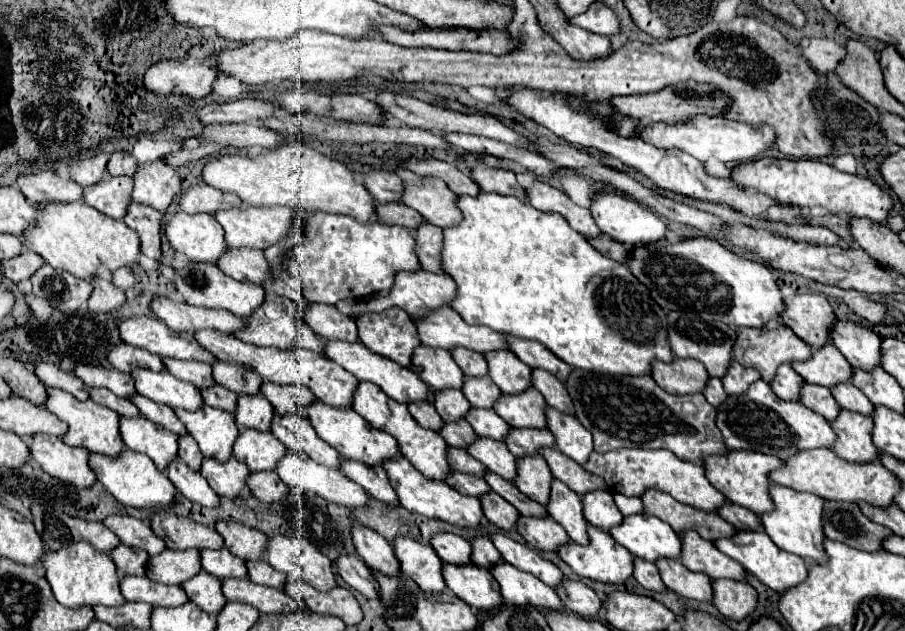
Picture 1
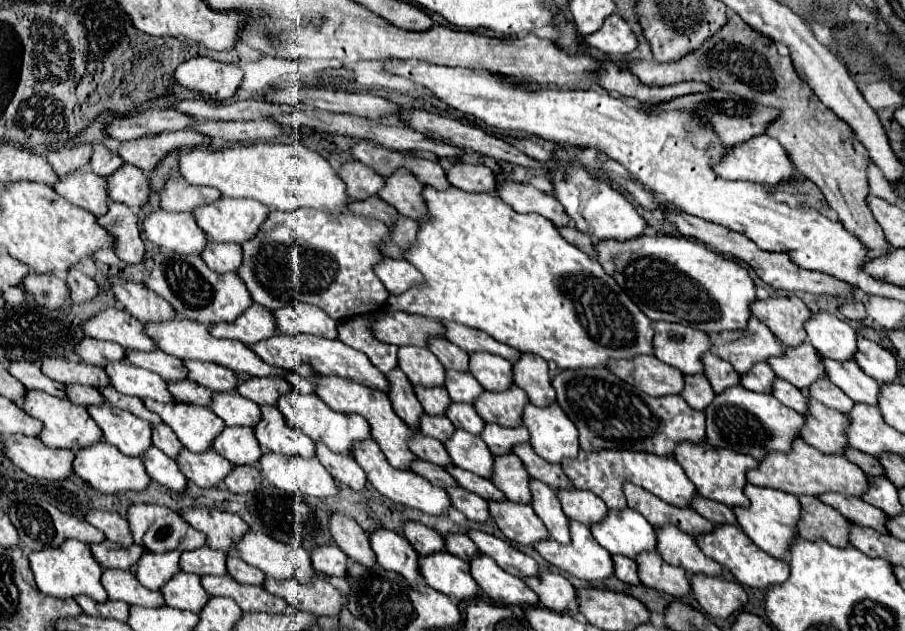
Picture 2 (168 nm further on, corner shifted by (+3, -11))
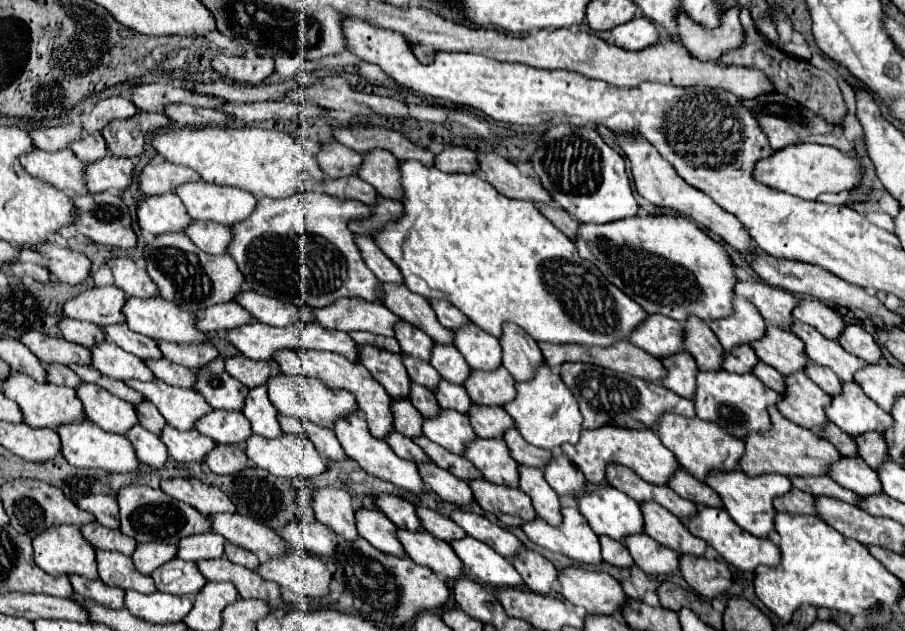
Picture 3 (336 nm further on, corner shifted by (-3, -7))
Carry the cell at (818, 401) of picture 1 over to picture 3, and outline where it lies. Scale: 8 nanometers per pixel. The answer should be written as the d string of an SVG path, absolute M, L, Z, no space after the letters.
M759 363L753 371L755 371L755 377L759 377L769 389L773 389L777 393L785 391L785 377L779 371L775 371L773 367L769 367L765 363Z

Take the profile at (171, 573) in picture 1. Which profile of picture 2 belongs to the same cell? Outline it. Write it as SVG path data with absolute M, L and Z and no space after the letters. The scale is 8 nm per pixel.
M145 551L135 565L135 577L151 591L159 591L179 569L179 551L149 553Z

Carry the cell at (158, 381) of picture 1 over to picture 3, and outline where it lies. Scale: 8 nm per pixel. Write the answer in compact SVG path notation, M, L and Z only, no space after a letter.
M111 341L91 347L91 353L93 353L93 367L97 371L101 371L103 375L109 375L119 381L155 379L155 375L151 375L151 369L145 365L143 359L123 351L121 347L115 347L115 343L111 343Z

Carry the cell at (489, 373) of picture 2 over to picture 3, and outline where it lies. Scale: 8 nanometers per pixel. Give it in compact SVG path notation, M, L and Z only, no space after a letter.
M477 325L455 331L455 347L475 371L495 371L501 367L501 343Z

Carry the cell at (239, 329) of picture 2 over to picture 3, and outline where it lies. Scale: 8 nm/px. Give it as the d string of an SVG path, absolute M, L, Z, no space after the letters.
M221 303L221 305L213 305L213 307L207 307L205 311L197 313L197 329L205 331L205 333L231 331L231 329L243 327L251 321L253 321L251 313L243 311L243 307L239 307L239 303Z

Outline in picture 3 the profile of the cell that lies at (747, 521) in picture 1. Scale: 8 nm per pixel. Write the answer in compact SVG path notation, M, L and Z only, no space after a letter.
M685 469L677 471L671 477L669 487L683 499L693 501L697 507L723 507L723 501L719 499L719 495L715 495L715 491L707 487L707 483L693 479Z

